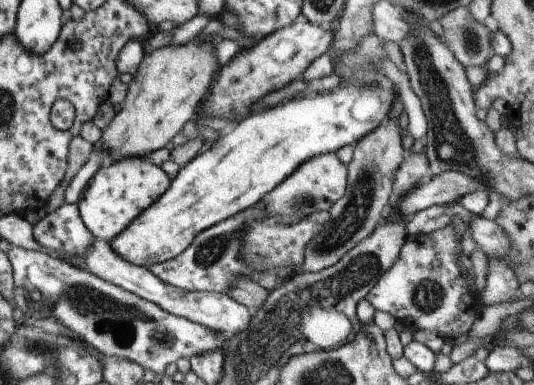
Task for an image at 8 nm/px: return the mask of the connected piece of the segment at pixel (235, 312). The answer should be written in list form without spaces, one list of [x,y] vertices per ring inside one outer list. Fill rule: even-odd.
[[[92,238],[92,244],[86,248],[86,252],[82,256],[70,256],[66,252],[61,252],[61,255],[60,260],[62,262],[66,262],[66,264],[78,268],[78,270],[84,270],[88,274],[96,275],[98,278],[111,282],[144,300],[156,303],[168,314],[184,317],[186,320],[190,320],[190,322],[211,328],[213,331],[218,330],[225,334],[234,335],[243,330],[244,326],[248,326],[248,322],[250,322],[252,310],[234,302],[226,294],[208,291],[188,292],[166,284],[158,280],[147,268],[134,266],[130,262],[124,262],[120,256],[110,252],[107,242],[96,238]]]

